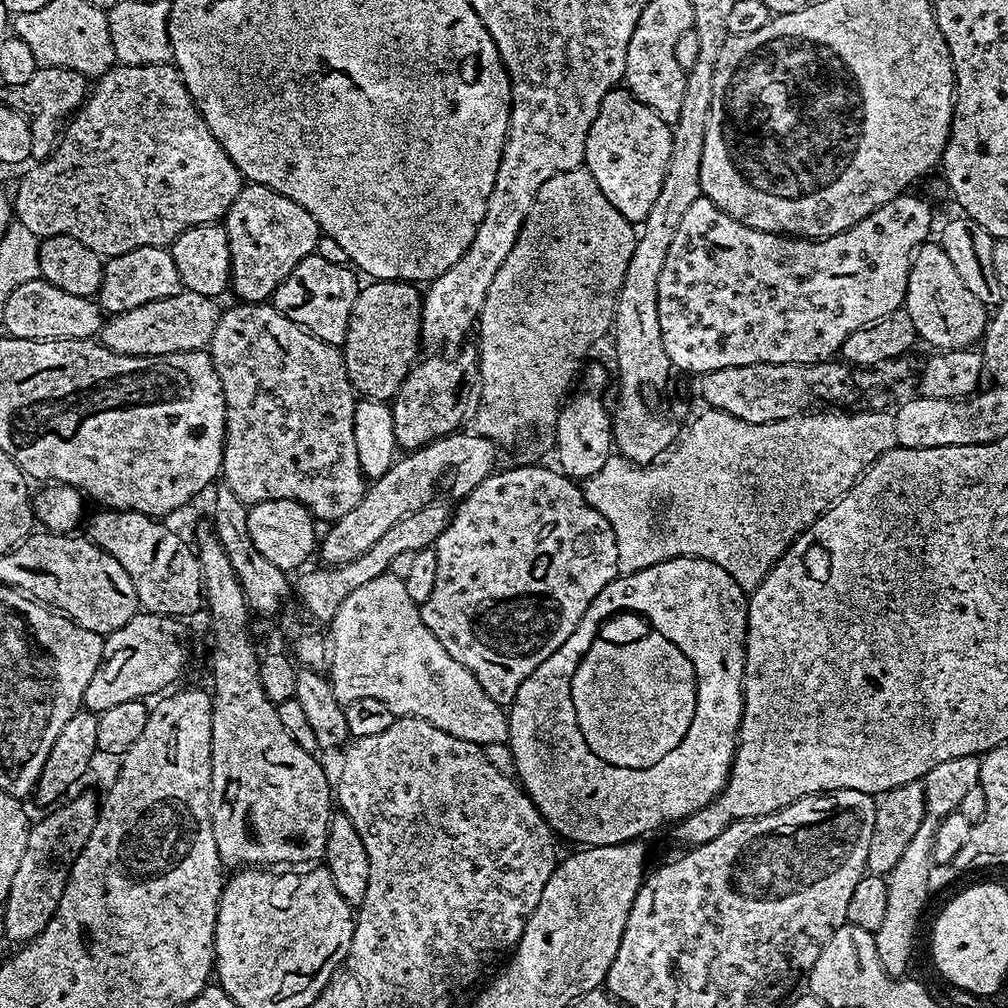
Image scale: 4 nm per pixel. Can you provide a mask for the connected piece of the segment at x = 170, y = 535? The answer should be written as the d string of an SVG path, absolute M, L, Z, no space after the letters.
M100 510L96 517L88 524L88 531L86 531L86 536L93 543L97 544L98 547L107 551L110 555L113 555L114 558L122 564L122 567L129 574L130 578L133 580L134 588L137 591L137 598L139 600L139 607L146 612L153 612L159 616L174 616L177 618L185 618L184 616L192 616L196 611L203 609L205 607L206 601L204 598L204 575L200 569L200 558L199 555L194 551L193 545L188 544L175 532L172 528L167 528L167 523L161 522L159 519L147 516L141 512L125 512L123 510Z

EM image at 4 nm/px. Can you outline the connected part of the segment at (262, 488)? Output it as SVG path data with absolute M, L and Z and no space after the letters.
M236 302L233 308L225 307L220 313L220 321L212 335L210 355L218 370L218 378L222 382L222 390L226 398L226 434L224 435L224 467L223 483L245 504L251 506L264 500L296 500L304 505L313 517L320 518L324 512L324 503L328 500L328 488L360 488L366 484L362 466L358 462L358 442L354 442L354 410L358 403L357 393L346 374L346 362L343 351L335 344L322 342L312 332L298 326L286 314L272 307L271 303L249 304Z

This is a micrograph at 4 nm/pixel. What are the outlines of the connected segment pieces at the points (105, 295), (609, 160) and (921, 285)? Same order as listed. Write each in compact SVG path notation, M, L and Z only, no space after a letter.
M142 246L138 250L130 250L126 254L107 257L98 293L98 303L105 313L115 314L129 312L138 306L146 306L146 302L158 302L162 298L170 298L183 291L185 291L185 286L178 274L178 266L174 266L171 251L167 247Z
M613 90L602 98L602 106L598 110L598 118L590 126L590 134L586 138L583 167L598 182L598 190L606 194L606 202L618 210L622 218L632 225L639 225L650 214L650 206L658 198L658 190L662 190L662 178L666 178L666 166L670 162L670 146L672 130L654 110L642 102L638 102L627 90Z
M925 242L911 253L902 310L910 314L917 337L936 350L972 348L975 340L977 343L983 337L990 319L989 309L970 294L966 282L954 270L954 262L936 242Z

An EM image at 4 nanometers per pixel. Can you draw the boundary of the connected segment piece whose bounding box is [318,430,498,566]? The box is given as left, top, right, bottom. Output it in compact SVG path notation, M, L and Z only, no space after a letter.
M457 430L450 436L430 442L425 448L413 448L393 460L390 470L371 481L363 493L365 496L349 512L342 513L325 536L323 533L318 544L318 556L320 552L324 559L321 561L328 566L345 564L358 558L358 554L366 554L366 550L370 550L370 546L374 546L374 542L394 526L394 522L406 518L406 514L414 514L414 510L422 510L422 506L437 499L436 480L440 484L448 484L452 480L460 494L467 494L491 476L497 467L497 445L484 436L464 431Z

